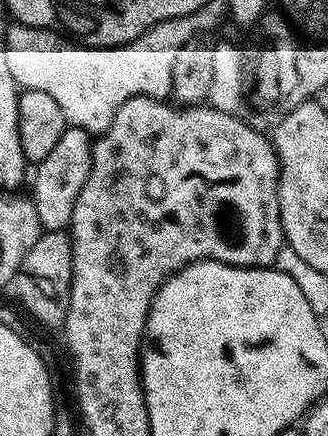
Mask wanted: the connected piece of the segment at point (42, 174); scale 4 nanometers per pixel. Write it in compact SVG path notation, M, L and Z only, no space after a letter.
M69 126L63 132L63 137L59 140L59 144L55 144L54 150L52 150L49 155L47 155L47 160L43 160L42 162L36 163L35 169L37 170L34 172L32 171L31 174L31 182L33 178L33 191L31 191L31 197L33 203L35 204L35 212L39 212L39 220L41 221L41 228L42 231L46 230L65 230L66 227L69 225L69 221L71 220L71 212L75 208L75 200L79 200L79 192L83 192L83 184L87 180L87 176L91 172L91 152L93 151L93 143L94 139L91 137L90 134L86 132L86 130L80 130L77 126Z

